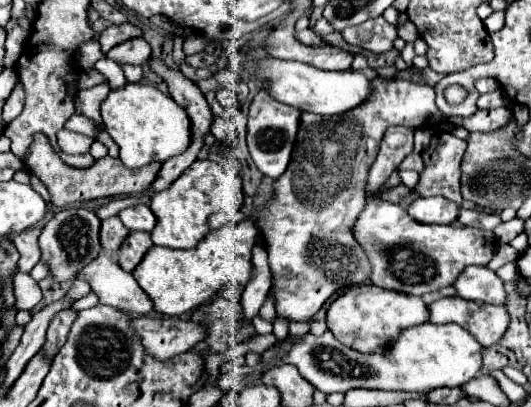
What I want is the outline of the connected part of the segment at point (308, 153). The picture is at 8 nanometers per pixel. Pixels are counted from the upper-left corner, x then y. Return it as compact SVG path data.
M375 78L373 82L373 100L347 112L345 116L319 116L319 114L301 114L301 128L297 134L297 144L289 162L287 172L275 182L275 198L261 210L255 224L263 234L265 248L269 252L269 266L275 278L275 308L277 316L289 320L313 320L321 306L341 288L367 282L371 276L371 262L353 236L353 226L365 208L367 194L367 174L375 162L381 136L385 128L405 124L413 128L437 126L441 112L435 106L435 92L431 86L413 84L405 80L387 80Z

